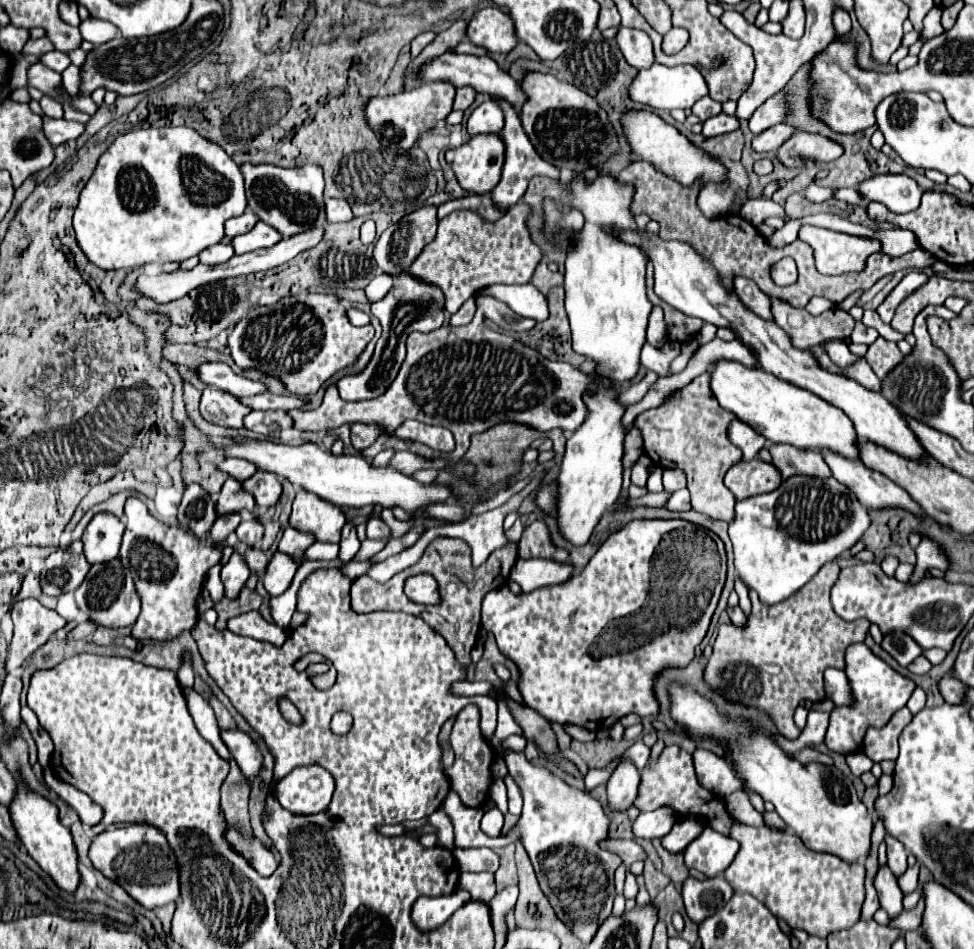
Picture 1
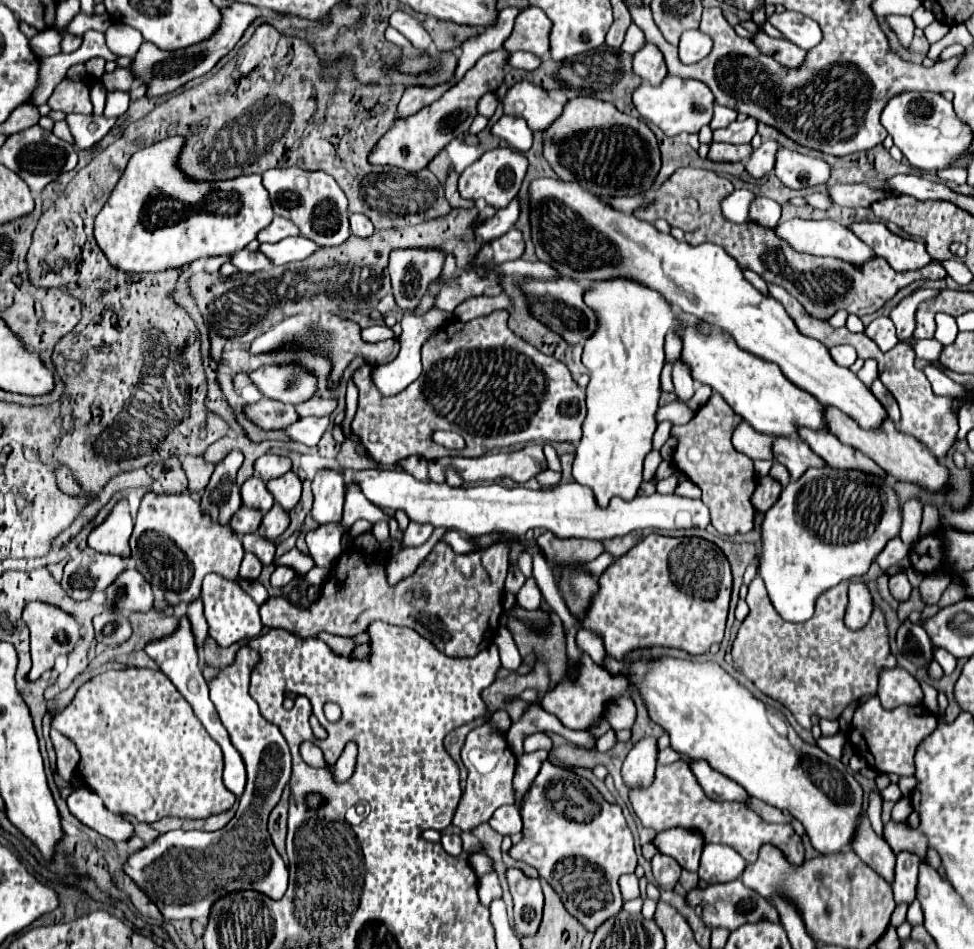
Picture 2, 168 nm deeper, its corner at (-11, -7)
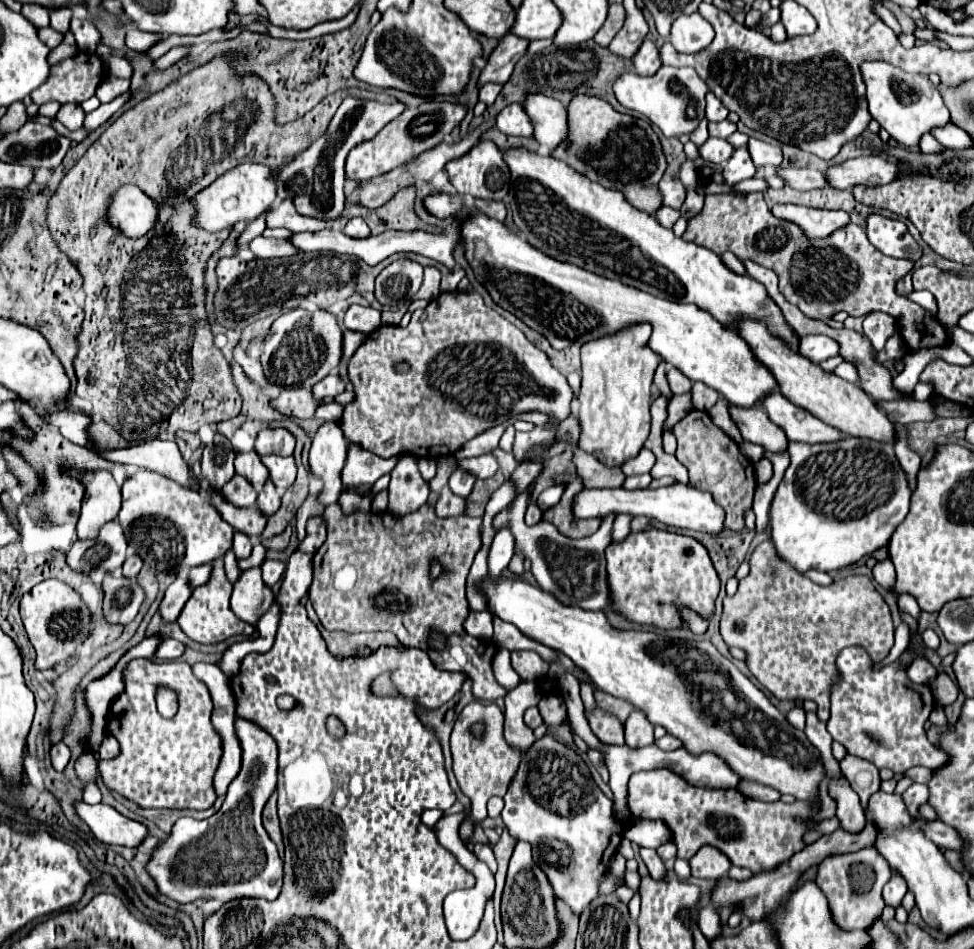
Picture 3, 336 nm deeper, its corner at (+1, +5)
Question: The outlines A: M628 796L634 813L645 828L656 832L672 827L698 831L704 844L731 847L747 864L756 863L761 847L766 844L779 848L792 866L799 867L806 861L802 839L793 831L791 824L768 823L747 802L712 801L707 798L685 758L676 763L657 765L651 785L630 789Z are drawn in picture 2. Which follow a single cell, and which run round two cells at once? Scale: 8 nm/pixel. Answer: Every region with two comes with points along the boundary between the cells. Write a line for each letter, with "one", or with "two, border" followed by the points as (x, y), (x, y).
A: one

